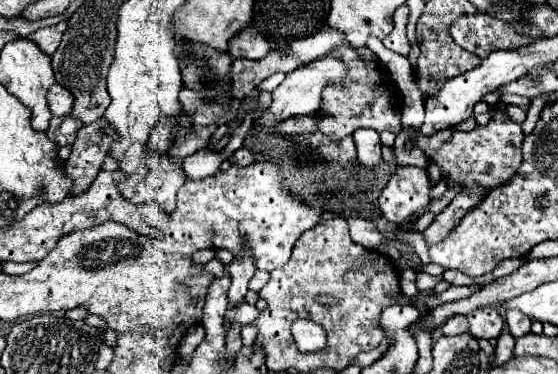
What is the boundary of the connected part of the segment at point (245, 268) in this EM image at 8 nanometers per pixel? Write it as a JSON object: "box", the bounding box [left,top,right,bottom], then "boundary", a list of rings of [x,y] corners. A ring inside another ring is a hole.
{"box":[228,257,254,307],"boundary":[[[244,257],[244,259],[234,259],[228,267],[230,271],[230,277],[232,277],[232,285],[228,289],[228,303],[232,307],[238,307],[244,303],[244,295],[248,291],[248,281],[250,277],[254,275],[254,265],[252,265],[252,259],[250,257]]]}

